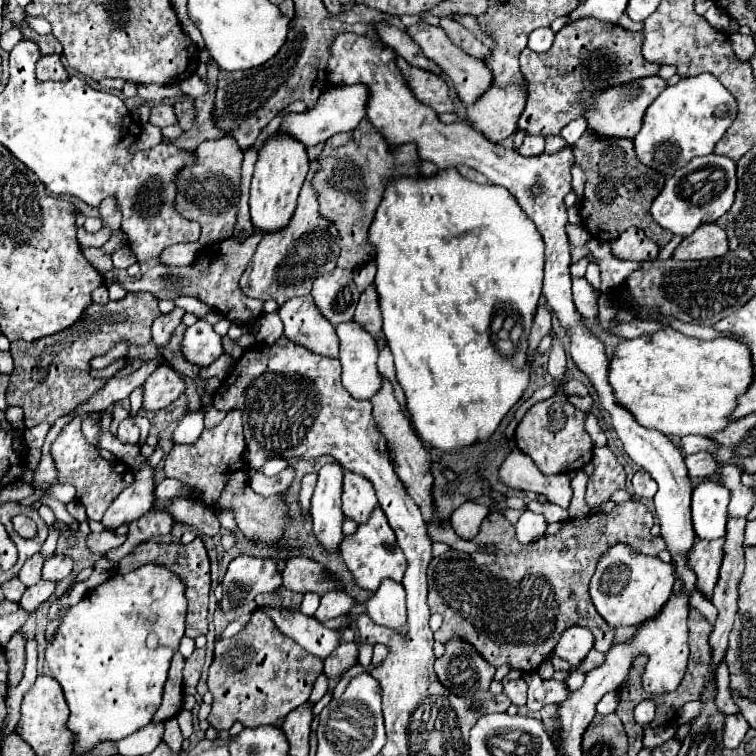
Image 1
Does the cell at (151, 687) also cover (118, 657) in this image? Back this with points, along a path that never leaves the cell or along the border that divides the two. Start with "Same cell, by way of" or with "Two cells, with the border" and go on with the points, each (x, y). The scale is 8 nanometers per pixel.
Same cell, by way of (151, 697)

